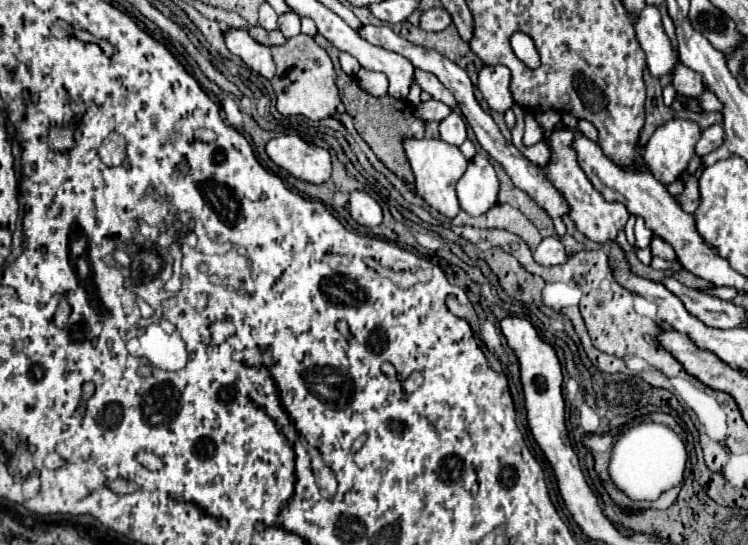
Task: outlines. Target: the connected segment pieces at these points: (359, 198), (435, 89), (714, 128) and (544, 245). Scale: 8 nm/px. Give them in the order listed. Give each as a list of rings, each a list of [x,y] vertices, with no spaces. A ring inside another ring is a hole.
[[[353,191],[349,195],[349,211],[351,217],[365,227],[377,227],[383,221],[381,205],[365,191]]]
[[[415,69],[415,79],[419,81],[419,87],[421,87],[423,91],[427,91],[433,99],[437,99],[437,101],[441,101],[441,103],[445,103],[445,105],[449,105],[449,107],[455,107],[455,105],[457,105],[455,97],[449,93],[449,89],[447,89],[435,75],[431,75],[431,73],[427,73],[427,71]]]
[[[711,125],[701,133],[701,139],[697,141],[697,155],[709,155],[723,143],[723,127],[721,125]]]
[[[545,237],[533,255],[535,255],[535,261],[543,267],[561,265],[567,261],[567,253],[565,253],[565,247],[559,241],[559,237]]]

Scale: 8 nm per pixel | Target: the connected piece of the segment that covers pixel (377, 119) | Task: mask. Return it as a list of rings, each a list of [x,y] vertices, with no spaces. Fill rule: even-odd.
[[[335,65],[335,71],[337,71],[337,87],[339,87],[341,101],[343,101],[345,109],[347,109],[347,113],[351,115],[357,133],[367,141],[367,145],[385,163],[385,167],[389,167],[405,183],[413,183],[415,177],[413,177],[411,165],[407,163],[403,143],[405,143],[405,139],[423,139],[425,123],[413,115],[413,109],[411,109],[409,103],[399,101],[399,99],[391,97],[391,95],[373,97],[373,95],[365,93],[359,87],[357,79],[353,75],[347,75],[339,65]]]

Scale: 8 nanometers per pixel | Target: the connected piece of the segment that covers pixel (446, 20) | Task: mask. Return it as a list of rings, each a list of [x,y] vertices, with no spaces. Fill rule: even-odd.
[[[445,9],[423,11],[423,15],[419,19],[419,25],[425,31],[443,31],[449,23],[451,23],[451,17],[449,17],[449,13]]]

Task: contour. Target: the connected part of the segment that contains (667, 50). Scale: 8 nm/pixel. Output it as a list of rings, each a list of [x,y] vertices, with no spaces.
[[[645,5],[643,11],[631,17],[637,41],[647,55],[647,67],[653,77],[663,77],[673,71],[677,63],[677,53],[673,51],[669,37],[661,25],[661,13],[657,7]]]

